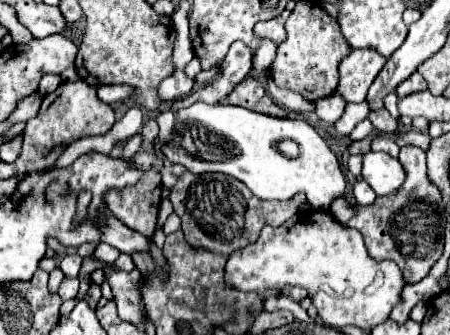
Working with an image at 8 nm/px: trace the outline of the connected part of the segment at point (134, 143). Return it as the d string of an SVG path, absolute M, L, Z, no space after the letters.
M136 134L136 136L132 136L128 142L126 142L126 148L124 148L124 154L120 156L120 158L128 158L128 156L134 156L138 150L140 150L140 146L142 146L142 134Z

